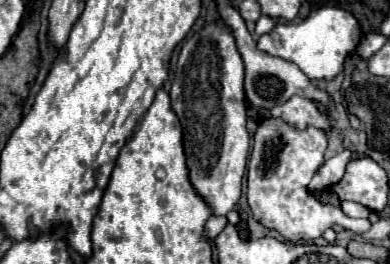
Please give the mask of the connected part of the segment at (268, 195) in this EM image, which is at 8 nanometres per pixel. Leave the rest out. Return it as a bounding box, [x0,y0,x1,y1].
[247,118,371,242]

